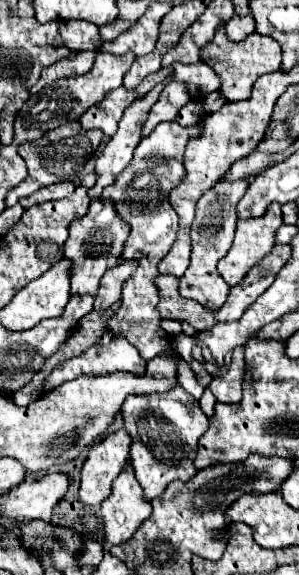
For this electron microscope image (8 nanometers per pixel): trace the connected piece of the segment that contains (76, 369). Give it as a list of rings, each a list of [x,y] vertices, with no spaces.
[[[113,336],[111,342],[89,346],[83,354],[65,360],[59,368],[55,368],[43,384],[43,394],[81,374],[133,372],[137,376],[143,376],[145,368],[147,362],[139,356],[137,348],[131,346],[123,336]]]

